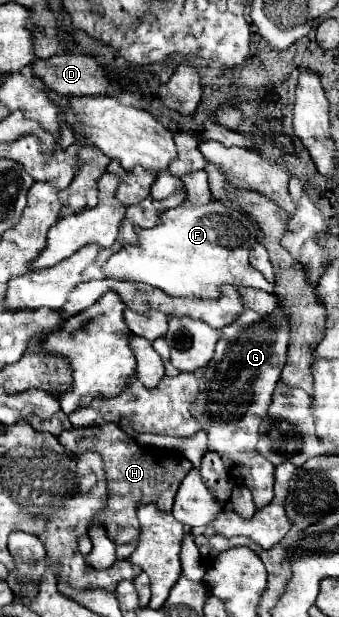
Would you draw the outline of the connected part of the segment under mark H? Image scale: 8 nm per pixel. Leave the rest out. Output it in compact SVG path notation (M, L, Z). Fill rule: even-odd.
M112 422L64 430L58 436L58 440L68 452L98 450L102 454L104 472L106 472L108 490L110 490L104 528L106 528L108 538L116 544L138 544L140 526L138 526L138 520L136 520L136 502L140 504L153 503L160 510L171 511L177 493L176 490L178 490L181 480L186 476L186 472L192 468L192 464L176 451L162 449L161 459L158 452L154 454L151 451L152 449L144 450L142 446L136 444L134 438L124 434Z

